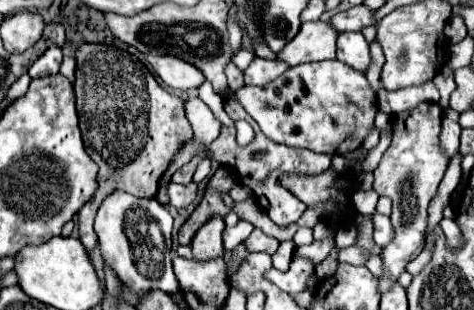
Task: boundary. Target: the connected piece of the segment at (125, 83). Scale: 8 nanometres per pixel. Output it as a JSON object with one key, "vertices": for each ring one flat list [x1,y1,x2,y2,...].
{"vertices":[[81,45,77,51,75,77,77,113,85,151,99,165,99,187,93,199,79,211,79,239,87,253,93,253,97,247,93,221,103,199,113,191,125,191,135,197,155,197,159,179,167,171,173,153,193,131,185,117,181,97,163,89,139,59,117,47]]}

